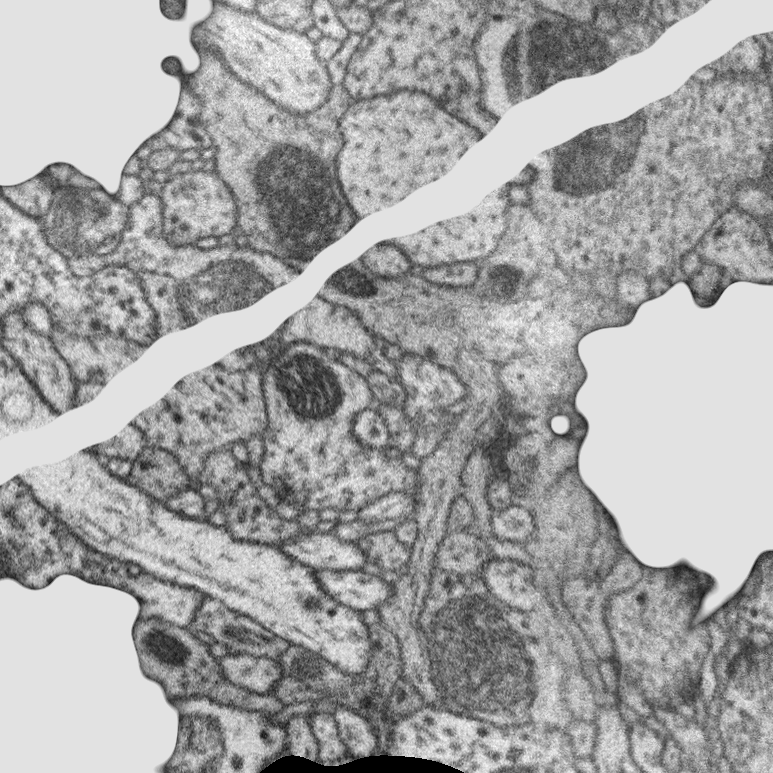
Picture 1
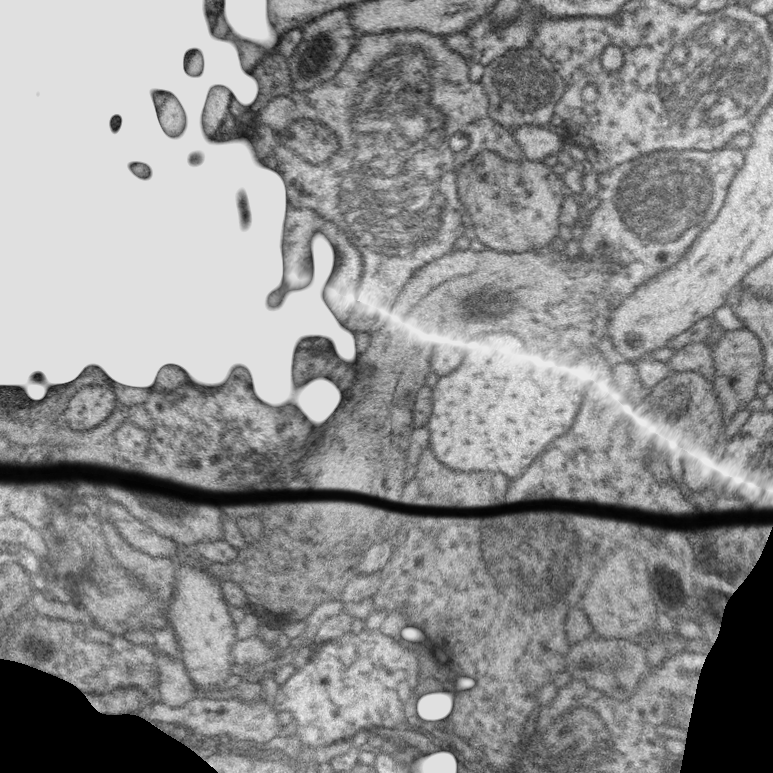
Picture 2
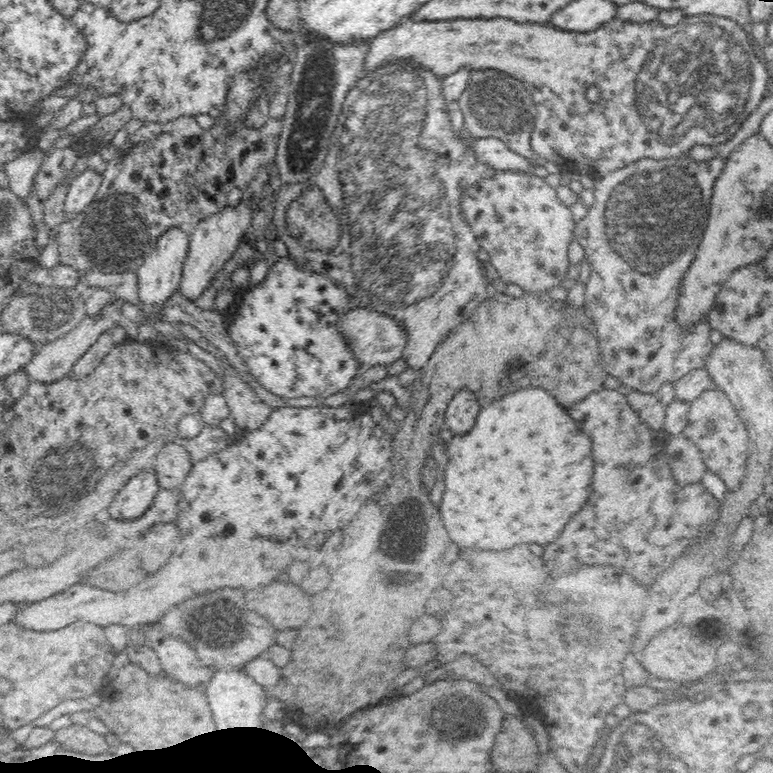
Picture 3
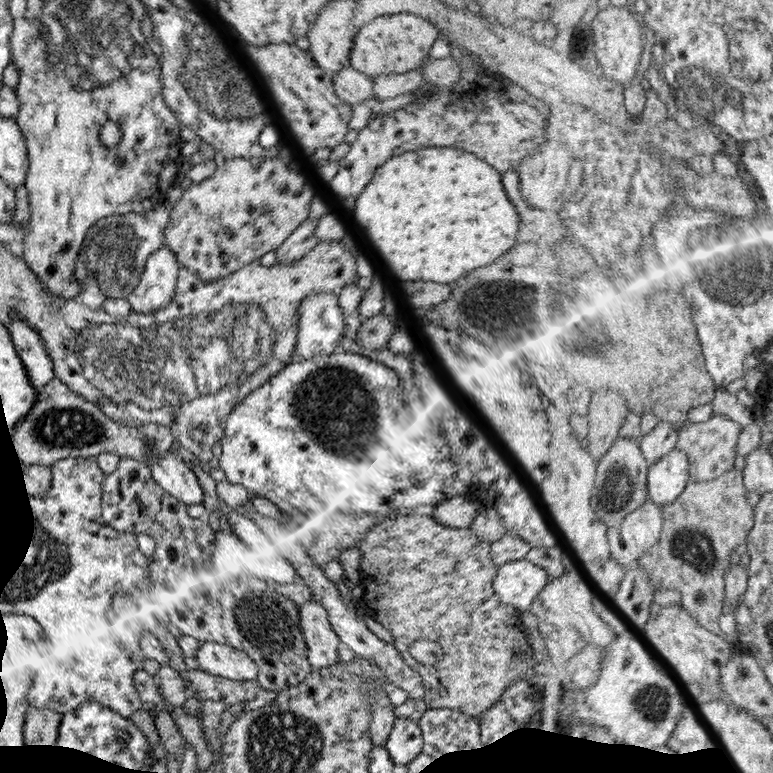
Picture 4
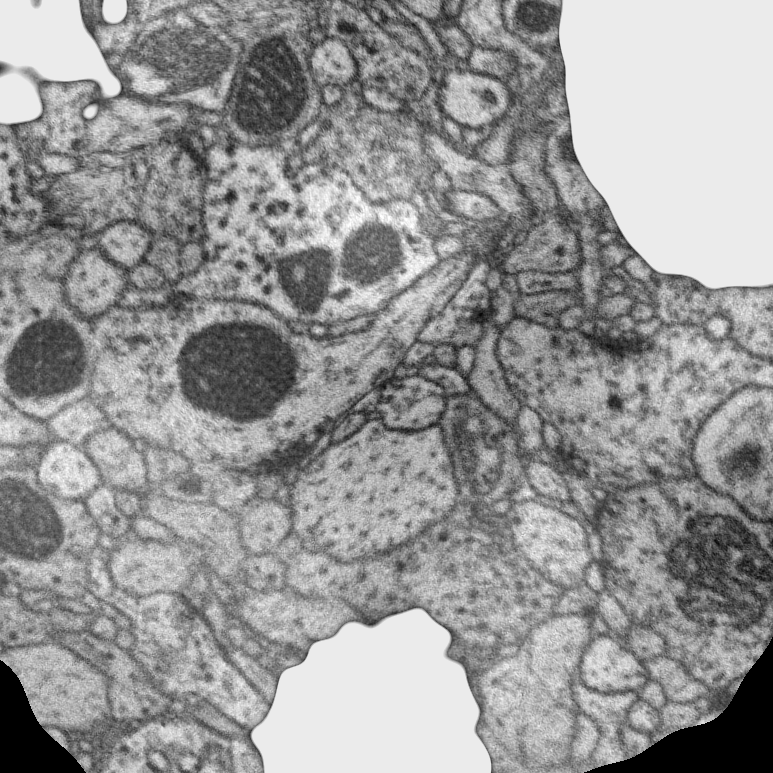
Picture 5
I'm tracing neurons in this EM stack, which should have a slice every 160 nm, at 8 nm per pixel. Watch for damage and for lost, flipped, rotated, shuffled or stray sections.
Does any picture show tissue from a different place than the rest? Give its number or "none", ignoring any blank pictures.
none

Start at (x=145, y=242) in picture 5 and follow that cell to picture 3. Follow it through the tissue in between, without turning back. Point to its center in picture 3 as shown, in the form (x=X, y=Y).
(x=132, y=499)

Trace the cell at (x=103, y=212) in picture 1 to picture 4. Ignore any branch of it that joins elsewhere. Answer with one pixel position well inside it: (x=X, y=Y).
(x=113, y=258)

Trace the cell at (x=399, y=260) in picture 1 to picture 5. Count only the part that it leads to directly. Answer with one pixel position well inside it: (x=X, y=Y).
(x=411, y=402)

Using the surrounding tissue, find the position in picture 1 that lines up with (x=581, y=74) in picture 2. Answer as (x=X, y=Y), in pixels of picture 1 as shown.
(x=52, y=177)

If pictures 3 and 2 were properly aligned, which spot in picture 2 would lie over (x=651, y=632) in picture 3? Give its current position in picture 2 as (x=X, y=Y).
(x=596, y=569)

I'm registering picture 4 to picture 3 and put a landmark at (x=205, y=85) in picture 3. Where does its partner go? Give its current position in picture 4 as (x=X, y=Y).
(x=100, y=548)

